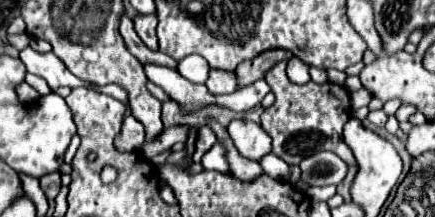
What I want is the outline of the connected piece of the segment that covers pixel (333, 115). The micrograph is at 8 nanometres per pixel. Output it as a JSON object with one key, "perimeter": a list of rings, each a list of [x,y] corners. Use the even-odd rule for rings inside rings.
{"perimeter":[[[278,62],[266,72],[266,82],[276,96],[276,102],[264,110],[262,128],[270,134],[272,152],[278,158],[286,164],[300,164],[300,160],[308,156],[308,150],[332,150],[348,166],[356,164],[350,148],[342,140],[342,128],[350,118],[350,92],[344,86],[332,82],[292,84],[286,76],[284,62]]]}

